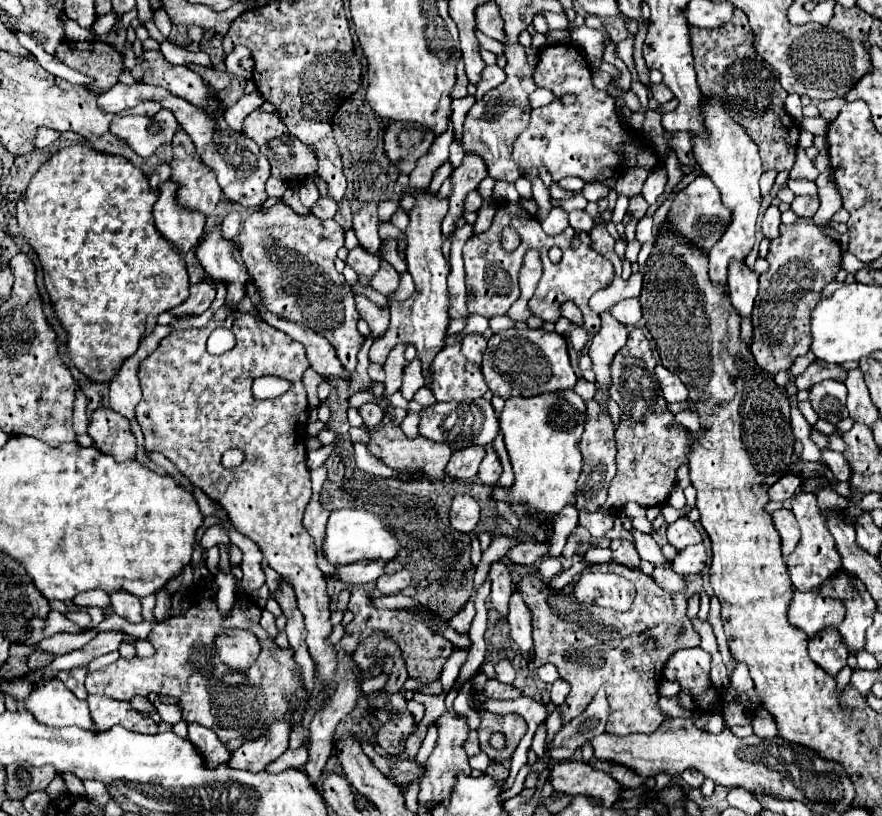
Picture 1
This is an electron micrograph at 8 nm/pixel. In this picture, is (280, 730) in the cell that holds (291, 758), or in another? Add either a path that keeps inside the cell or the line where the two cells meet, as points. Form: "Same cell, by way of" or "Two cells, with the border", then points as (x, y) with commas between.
Two cells, with the border (266, 769), (266, 767), (270, 763), (280, 758), (280, 756), (282, 756), (282, 754), (284, 754), (284, 752), (289, 748)

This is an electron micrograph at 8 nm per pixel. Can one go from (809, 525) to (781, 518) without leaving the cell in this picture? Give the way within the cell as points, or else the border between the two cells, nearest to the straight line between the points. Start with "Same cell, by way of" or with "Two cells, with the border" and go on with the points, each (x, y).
Two cells, with the border (785, 557), (789, 556), (794, 551), (794, 548), (798, 545), (798, 542), (801, 538), (801, 532), (796, 517), (794, 516), (794, 513), (791, 509)

